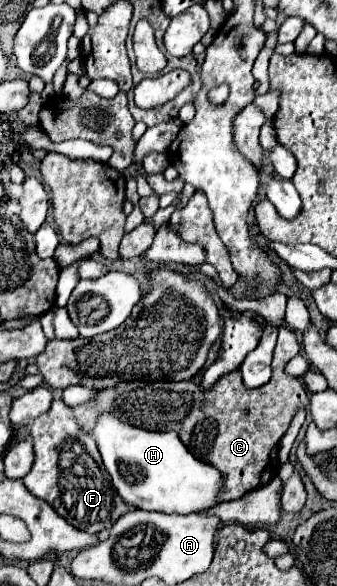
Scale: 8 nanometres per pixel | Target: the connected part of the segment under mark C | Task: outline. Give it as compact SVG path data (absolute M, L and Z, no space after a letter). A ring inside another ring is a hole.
M280 327L278 343L274 349L274 353L280 353L280 357L274 355L272 379L258 389L248 389L242 381L240 371L222 375L214 385L214 389L208 393L204 393L202 387L194 385L192 381L120 383L114 389L100 391L94 405L88 407L82 415L78 415L78 423L84 431L92 431L98 411L112 411L114 415L142 429L150 429L150 431L162 431L168 427L176 429L182 443L188 447L188 451L194 457L198 457L208 465L214 465L222 473L224 481L218 499L220 501L240 499L244 493L256 489L260 483L262 485L268 483L272 477L278 475L280 439L286 433L296 411L306 409L310 403L308 391L304 383L300 383L302 379L292 377L284 371L286 363L292 357L296 357L300 349L302 343L294 335L294 331ZM168 413L188 413L188 415L180 421L168 423Z

